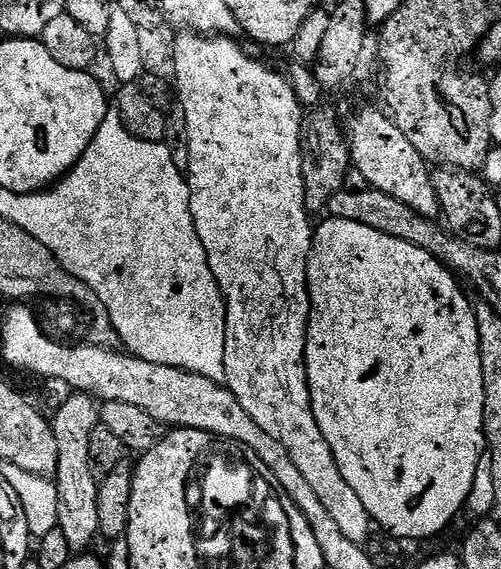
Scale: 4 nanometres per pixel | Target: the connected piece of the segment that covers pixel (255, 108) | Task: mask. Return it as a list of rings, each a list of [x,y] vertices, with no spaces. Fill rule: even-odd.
[[[184,32],[177,37],[174,50],[174,63],[177,68],[174,79],[174,90],[179,96],[179,109],[184,110],[186,118],[186,132],[189,133],[190,160],[186,171],[188,187],[192,193],[190,208],[194,228],[198,232],[198,240],[202,240],[202,248],[206,248],[206,260],[210,264],[210,272],[214,272],[214,280],[220,285],[220,291],[224,297],[226,308],[226,385],[228,390],[250,412],[250,420],[262,428],[262,432],[274,436],[286,452],[290,452],[290,460],[302,472],[302,477],[314,487],[314,492],[322,499],[323,506],[329,510],[330,516],[334,516],[342,528],[342,532],[349,540],[361,544],[367,543],[367,538],[374,531],[374,523],[370,512],[366,512],[362,500],[350,484],[346,484],[342,476],[342,468],[338,468],[338,460],[334,460],[334,452],[330,452],[330,444],[326,444],[326,436],[322,436],[322,428],[318,428],[318,420],[314,420],[314,408],[310,400],[310,388],[306,376],[306,364],[304,353],[306,352],[306,340],[308,339],[308,319],[312,312],[312,304],[308,293],[308,257],[312,251],[312,235],[314,222],[311,222],[308,205],[304,203],[304,181],[302,180],[302,154],[300,153],[300,140],[302,137],[302,103],[294,92],[291,81],[284,78],[276,70],[271,70],[264,62],[251,58],[242,47],[228,36],[205,36],[195,32]]]

